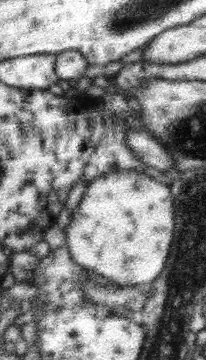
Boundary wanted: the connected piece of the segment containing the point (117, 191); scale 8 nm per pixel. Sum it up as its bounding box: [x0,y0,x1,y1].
[64,170,175,286]

